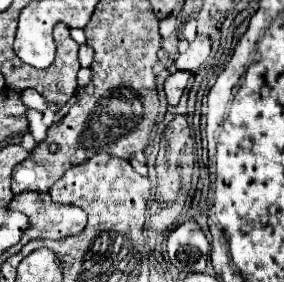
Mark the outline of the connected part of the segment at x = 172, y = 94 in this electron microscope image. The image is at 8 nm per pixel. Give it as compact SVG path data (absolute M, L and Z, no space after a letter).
M178 70L168 76L168 80L166 80L166 84L164 84L164 92L166 92L168 104L176 106L176 104L180 102L180 96L182 96L186 84L188 84L188 78L190 78L188 72L178 72Z

